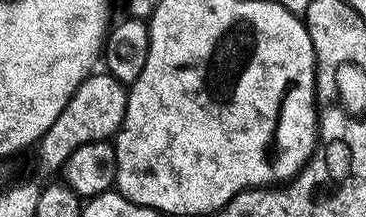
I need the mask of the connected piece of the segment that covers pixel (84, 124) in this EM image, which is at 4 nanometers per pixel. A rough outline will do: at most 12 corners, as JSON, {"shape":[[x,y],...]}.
{"shape":[[94,72],[38,143],[41,168],[109,141],[127,111],[127,85]]}

